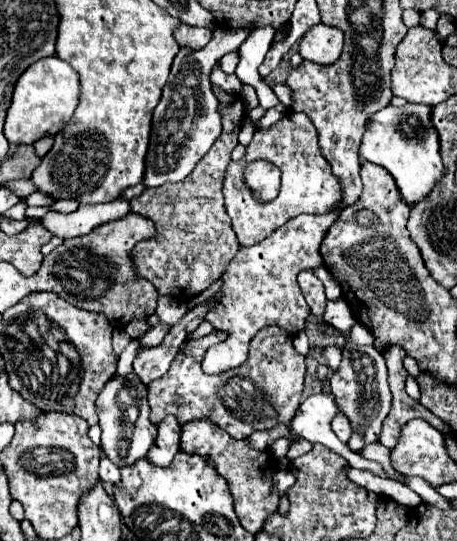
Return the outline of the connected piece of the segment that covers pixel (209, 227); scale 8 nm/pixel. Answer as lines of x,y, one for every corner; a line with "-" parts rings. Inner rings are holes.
212,86
212,90
220,102
218,112
222,116
222,134
218,140
186,180
178,184
164,184
160,188
146,188
140,196
130,200
130,210
152,220
156,226
156,236
138,242
130,252
130,260
136,276
152,282
160,296
186,300
204,292
222,276
226,262
230,262
240,248
230,216
224,208
222,174
230,162
232,148
238,144
238,132
244,122
246,108
240,94
228,94
218,86

